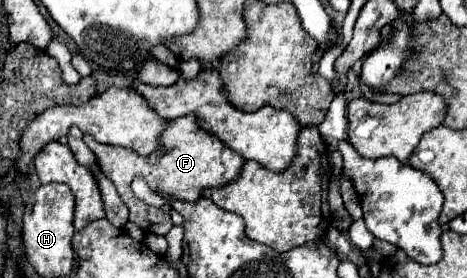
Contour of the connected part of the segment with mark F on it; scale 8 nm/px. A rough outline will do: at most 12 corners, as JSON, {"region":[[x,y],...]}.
{"region":[[192,116],[166,122],[160,156],[84,142],[144,232],[172,228],[170,206],[148,206],[142,176],[172,200],[240,176],[238,156]]}

